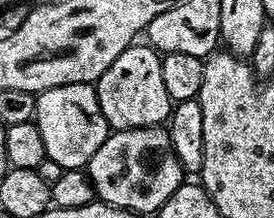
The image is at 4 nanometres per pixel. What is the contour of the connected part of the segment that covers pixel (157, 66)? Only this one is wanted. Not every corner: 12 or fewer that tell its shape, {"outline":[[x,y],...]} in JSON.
{"outline":[[129,45],[94,84],[113,130],[163,126],[161,54]]}

